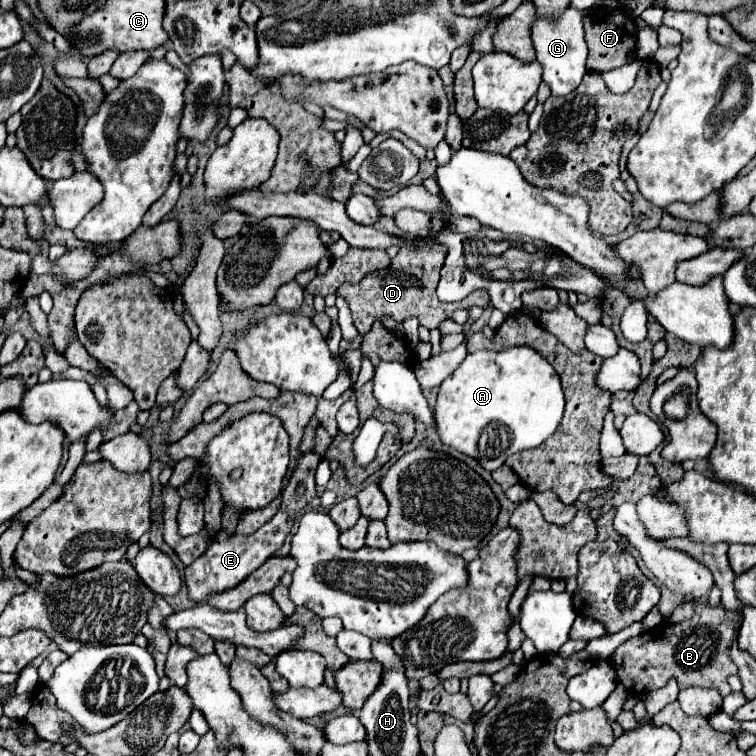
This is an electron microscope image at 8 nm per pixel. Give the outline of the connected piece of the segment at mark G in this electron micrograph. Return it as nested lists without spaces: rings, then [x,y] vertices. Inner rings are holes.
[[[567,7],[557,17],[543,17],[535,15],[535,23],[531,29],[533,47],[537,53],[537,61],[543,65],[543,81],[549,85],[551,95],[563,97],[575,91],[587,73],[585,59],[587,59],[587,43],[585,43],[585,29],[583,29],[583,13]]]

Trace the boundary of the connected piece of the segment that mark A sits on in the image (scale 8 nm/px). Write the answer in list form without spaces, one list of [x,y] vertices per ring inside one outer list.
[[[511,347],[509,351],[501,353],[475,351],[469,353],[441,383],[435,403],[435,431],[445,445],[477,459],[483,469],[495,471],[509,455],[523,449],[533,449],[551,437],[559,427],[563,411],[565,397],[561,391],[561,381],[557,379],[553,367],[549,367],[549,363],[545,363],[545,359],[541,359],[535,351],[529,351],[529,347]]]

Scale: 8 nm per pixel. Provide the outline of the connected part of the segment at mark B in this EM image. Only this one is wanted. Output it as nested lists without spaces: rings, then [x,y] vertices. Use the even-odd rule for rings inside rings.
[[[695,599],[695,605],[695,615],[691,619],[675,625],[657,625],[655,629],[631,637],[615,649],[611,663],[615,667],[617,679],[627,687],[629,693],[643,695],[647,691],[661,689],[669,679],[675,679],[679,689],[717,687],[723,697],[731,693],[727,677],[737,675],[737,665],[733,663],[729,649],[737,639],[743,613],[727,611],[723,605],[711,607],[703,599]]]

